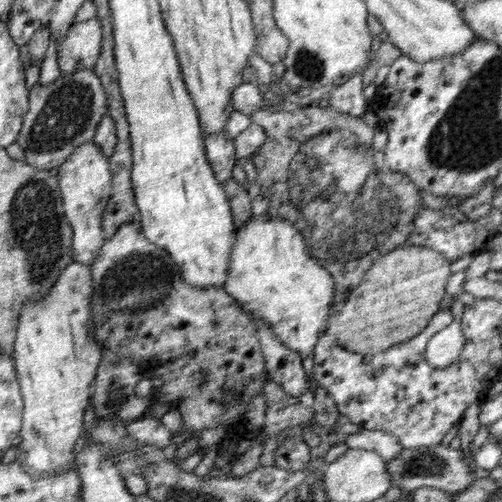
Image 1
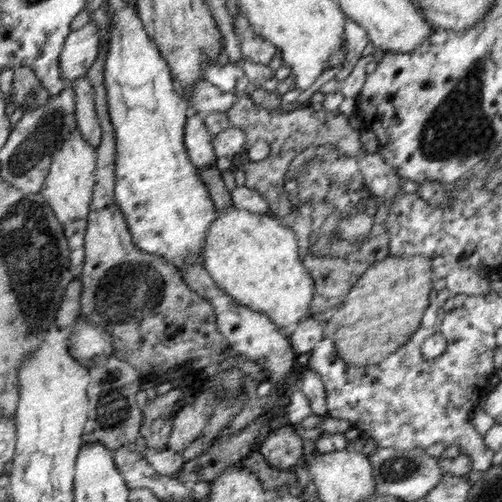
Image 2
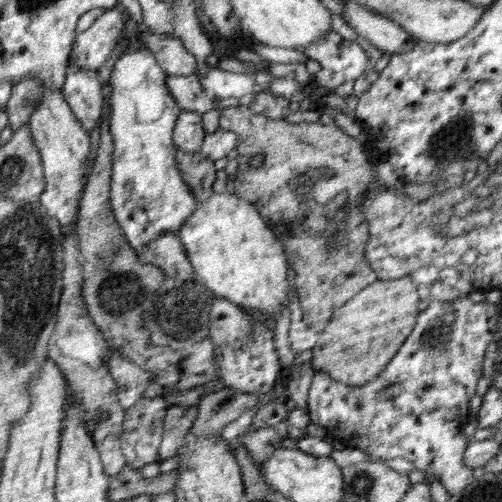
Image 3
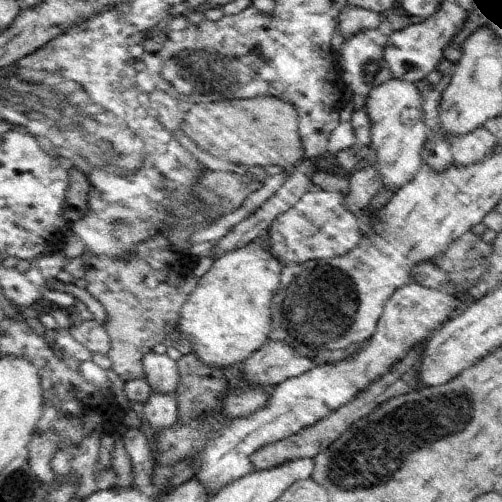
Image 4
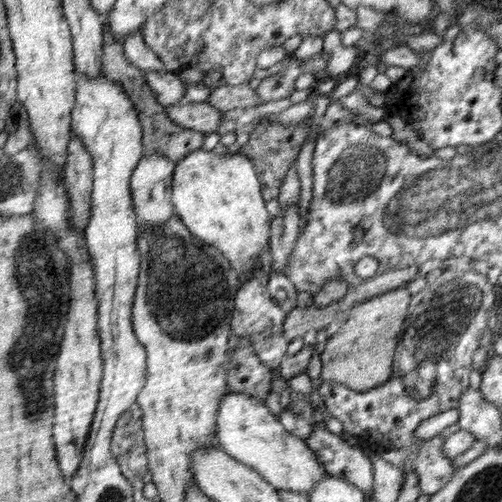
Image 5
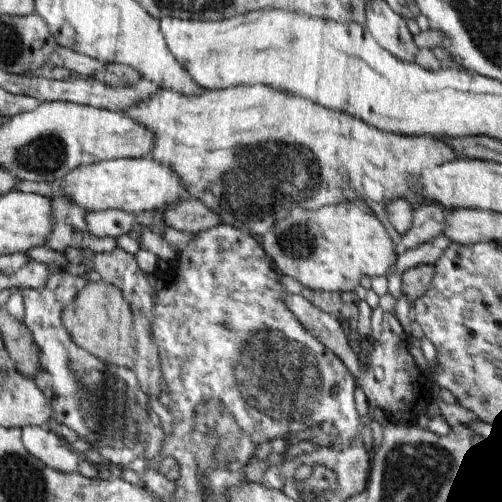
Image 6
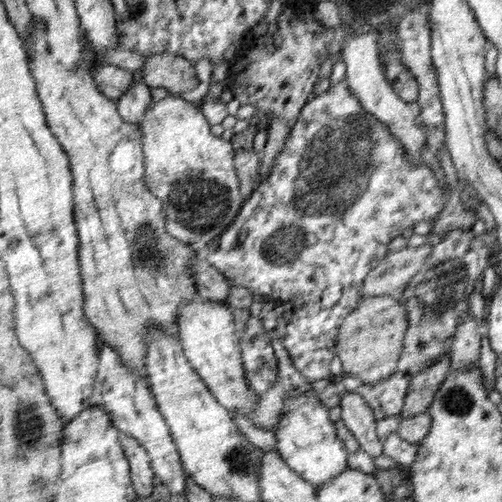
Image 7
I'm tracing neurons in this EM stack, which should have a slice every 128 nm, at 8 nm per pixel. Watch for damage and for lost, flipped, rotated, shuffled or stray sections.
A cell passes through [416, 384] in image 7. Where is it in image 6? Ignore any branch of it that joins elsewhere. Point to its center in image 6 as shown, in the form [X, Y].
[19, 348]

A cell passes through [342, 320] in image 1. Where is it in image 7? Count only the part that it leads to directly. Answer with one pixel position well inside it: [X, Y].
[372, 340]

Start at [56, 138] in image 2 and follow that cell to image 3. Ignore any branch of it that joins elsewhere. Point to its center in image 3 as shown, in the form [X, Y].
[18, 171]

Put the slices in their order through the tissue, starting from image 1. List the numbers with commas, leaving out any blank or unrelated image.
1, 2, 3, 4, 5, 6, 7

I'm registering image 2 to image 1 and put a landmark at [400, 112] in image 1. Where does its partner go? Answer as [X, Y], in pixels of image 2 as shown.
[385, 116]

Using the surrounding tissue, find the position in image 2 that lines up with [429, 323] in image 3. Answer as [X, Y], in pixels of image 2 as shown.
[440, 306]

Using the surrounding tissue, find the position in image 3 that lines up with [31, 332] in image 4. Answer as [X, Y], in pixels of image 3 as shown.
[313, 49]

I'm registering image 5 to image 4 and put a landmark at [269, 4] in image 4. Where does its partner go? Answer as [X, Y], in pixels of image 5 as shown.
[457, 422]

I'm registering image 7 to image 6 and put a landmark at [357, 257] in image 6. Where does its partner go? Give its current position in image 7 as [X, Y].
[194, 149]

